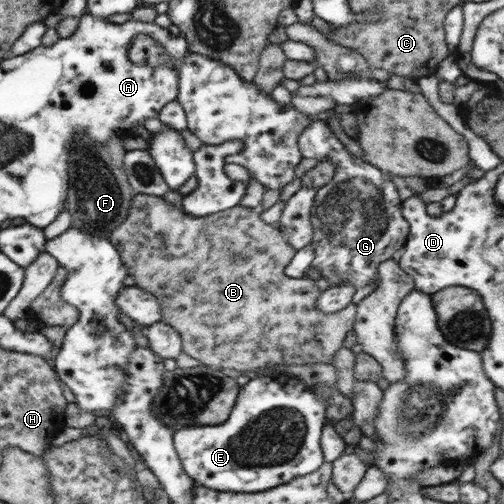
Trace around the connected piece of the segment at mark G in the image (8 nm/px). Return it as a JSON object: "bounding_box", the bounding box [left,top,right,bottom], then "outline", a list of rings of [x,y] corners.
{"bounding_box":[298,118,409,289],"outline":[[[324,118],[310,123],[300,133],[298,146],[302,158],[332,161],[338,165],[334,178],[326,185],[320,186],[310,210],[310,222],[313,229],[310,246],[313,246],[314,253],[316,253],[310,268],[319,270],[321,277],[325,278],[330,286],[338,285],[342,281],[350,281],[357,289],[364,287],[372,280],[376,280],[377,268],[381,261],[390,259],[394,252],[406,245],[409,236],[409,222],[401,214],[402,200],[399,198],[398,190],[384,171],[348,152]]]}

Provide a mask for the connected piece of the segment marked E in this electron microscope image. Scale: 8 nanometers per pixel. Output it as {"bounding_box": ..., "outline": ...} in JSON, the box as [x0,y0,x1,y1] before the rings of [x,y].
{"bounding_box":[173,376,325,493],"outline":[[[268,376],[250,380],[238,393],[226,422],[218,426],[182,426],[173,434],[173,444],[191,479],[210,490],[256,493],[270,490],[294,478],[312,474],[324,462],[321,432],[325,428],[324,398],[292,376]]]}

